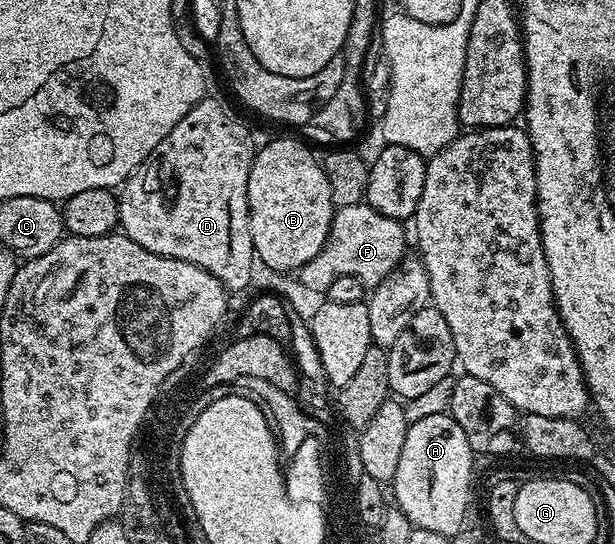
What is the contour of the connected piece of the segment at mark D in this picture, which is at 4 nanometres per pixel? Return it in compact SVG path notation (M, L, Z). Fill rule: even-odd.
M211 97L202 98L176 124L173 132L157 144L146 162L123 183L118 195L118 225L122 233L141 244L141 248L157 256L197 264L208 270L228 291L235 292L250 284L251 269L257 266L247 207L247 185L257 142L251 139L250 128L237 115L230 114Z

